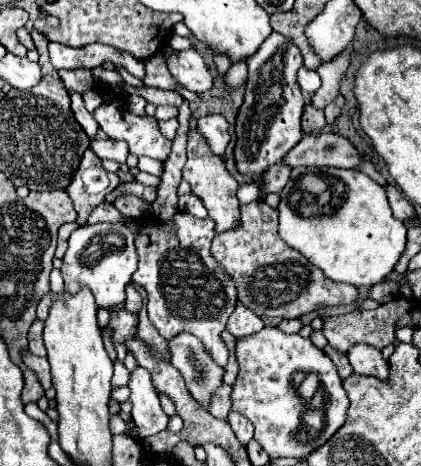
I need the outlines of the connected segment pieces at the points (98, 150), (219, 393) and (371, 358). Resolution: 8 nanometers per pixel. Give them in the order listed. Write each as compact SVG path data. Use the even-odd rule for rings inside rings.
M92 139L90 149L100 157L100 159L114 159L118 163L124 163L128 157L128 143L126 141L112 141L112 139Z
M220 385L212 399L212 403L208 405L208 413L212 413L214 417L220 417L220 419L226 419L228 413L230 413L230 385Z
M354 345L348 351L348 359L354 373L372 375L382 381L388 379L388 363L382 359L382 353L378 349L372 349L372 345Z

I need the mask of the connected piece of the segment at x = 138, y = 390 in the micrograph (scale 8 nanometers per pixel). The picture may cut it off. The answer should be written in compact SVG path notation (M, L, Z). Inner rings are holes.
M136 367L130 375L128 387L132 389L132 419L140 435L150 437L164 431L168 425L168 415L160 407L158 393L152 385L152 379L148 377L148 371Z

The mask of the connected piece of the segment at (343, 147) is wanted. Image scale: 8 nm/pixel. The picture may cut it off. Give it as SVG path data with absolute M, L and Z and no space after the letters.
M322 133L322 135L304 135L294 149L282 159L290 169L294 167L342 167L354 169L360 165L358 149L342 135Z

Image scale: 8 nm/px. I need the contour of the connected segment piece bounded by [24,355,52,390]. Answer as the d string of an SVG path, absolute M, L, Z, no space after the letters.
M26 355L24 363L26 363L26 367L28 367L28 369L32 369L32 371L36 373L36 377L40 379L40 383L42 383L42 387L44 387L45 390L52 387L52 383L50 383L50 373L48 373L48 361L46 361L44 357Z

